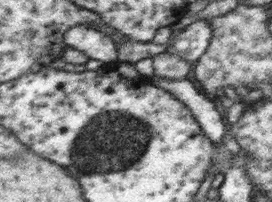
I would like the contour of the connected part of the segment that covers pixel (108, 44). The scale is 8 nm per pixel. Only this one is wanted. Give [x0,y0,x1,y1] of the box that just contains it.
[65,25,118,64]

